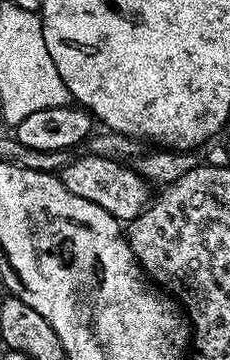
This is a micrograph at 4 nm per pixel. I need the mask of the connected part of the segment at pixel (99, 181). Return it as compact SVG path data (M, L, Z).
M86 152L80 154L80 158L79 155L72 157L71 162L65 164L57 175L59 182L65 184L65 188L73 192L73 196L81 196L81 200L97 204L97 208L105 208L105 212L109 212L123 224L134 220L147 207L149 183L139 175L138 170L117 158L93 156Z

